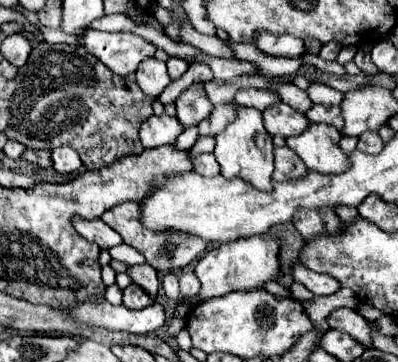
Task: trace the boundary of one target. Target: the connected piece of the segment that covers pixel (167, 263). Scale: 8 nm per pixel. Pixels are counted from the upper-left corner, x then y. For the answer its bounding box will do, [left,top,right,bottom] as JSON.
[101,202,207,272]

